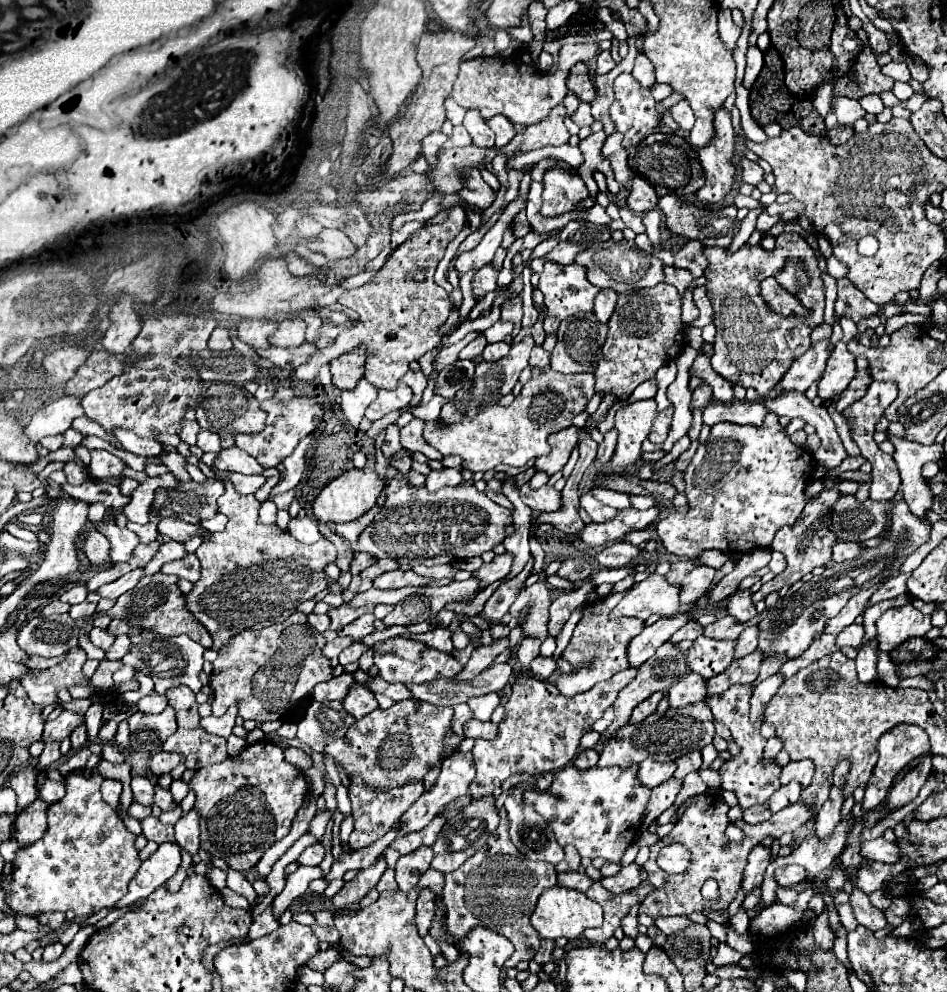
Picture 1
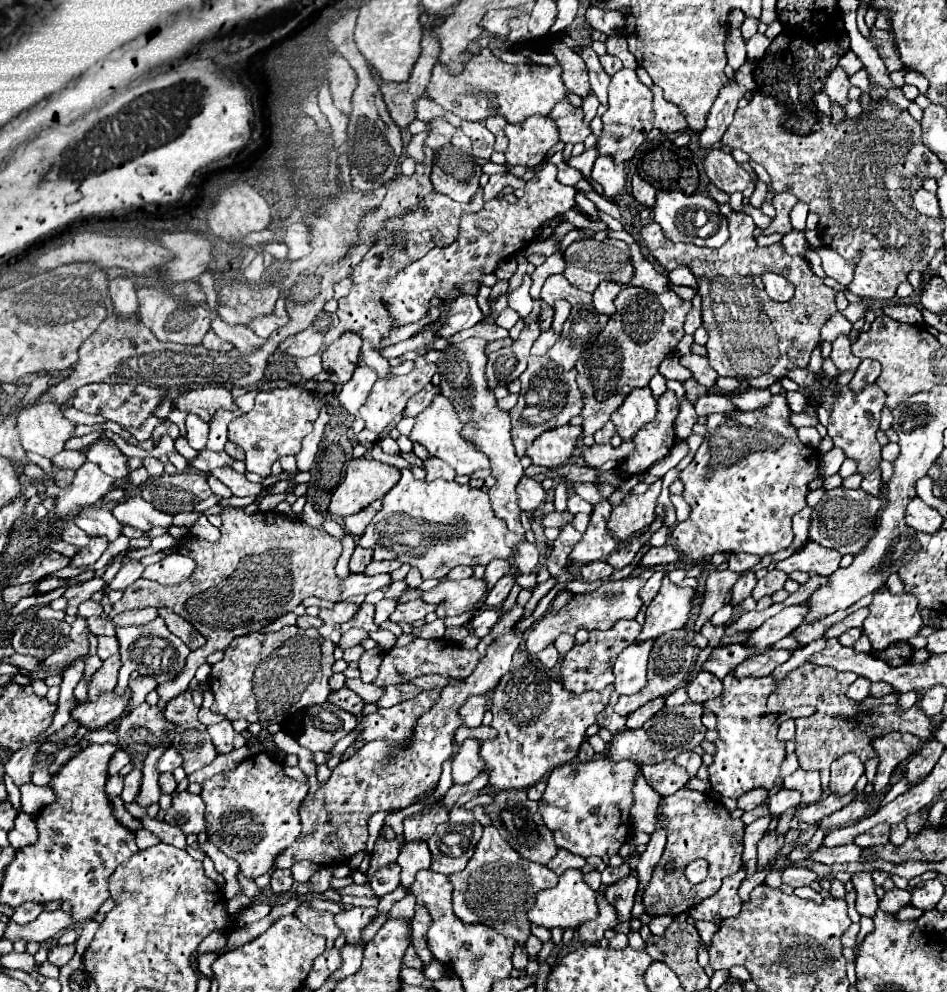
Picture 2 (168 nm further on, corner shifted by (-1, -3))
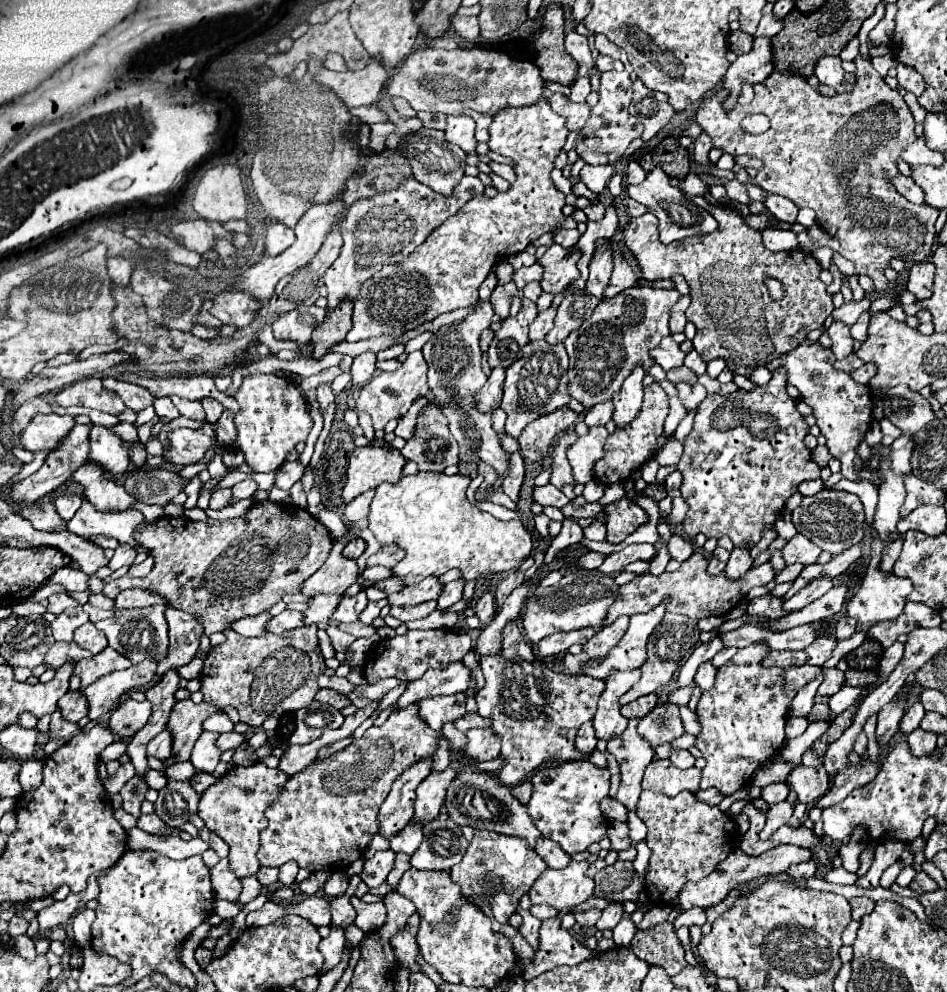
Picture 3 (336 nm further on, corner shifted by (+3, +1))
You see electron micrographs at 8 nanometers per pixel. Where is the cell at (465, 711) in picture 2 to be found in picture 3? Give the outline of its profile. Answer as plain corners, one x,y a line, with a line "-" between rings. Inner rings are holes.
465,692
451,694
451,696
435,696
435,698
421,700
419,702
419,712
431,728
441,730
447,722
455,722
455,720
459,720
467,714
465,702
467,702

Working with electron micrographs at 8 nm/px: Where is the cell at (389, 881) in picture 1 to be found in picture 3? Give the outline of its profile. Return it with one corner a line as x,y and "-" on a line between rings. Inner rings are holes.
383,850
383,852
375,852
371,858
365,860
363,864
363,872
361,878
369,888
381,886
387,880
387,874
391,872
395,862
395,852
391,850

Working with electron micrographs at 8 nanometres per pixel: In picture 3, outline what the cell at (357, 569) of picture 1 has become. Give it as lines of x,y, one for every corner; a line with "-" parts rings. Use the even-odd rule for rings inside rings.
357,538
357,540
353,540
353,542
347,544
347,548
343,550
343,556
345,556
345,558
353,558
353,560
357,560
357,558
365,552
365,548
367,548
367,542
361,540
361,538

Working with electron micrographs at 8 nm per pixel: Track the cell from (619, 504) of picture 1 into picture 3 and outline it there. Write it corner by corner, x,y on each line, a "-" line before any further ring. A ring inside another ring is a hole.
575,432
565,434
565,436
559,438
557,446
553,448
553,454
551,454
551,458
553,458
553,464
551,464
551,484
553,484
555,488
563,488
563,486
567,486
567,484
571,484
571,486
577,484
575,478
573,478
573,472
571,472
571,464
569,464
567,456
565,456
567,448
569,448
575,440
577,440
577,434
575,434

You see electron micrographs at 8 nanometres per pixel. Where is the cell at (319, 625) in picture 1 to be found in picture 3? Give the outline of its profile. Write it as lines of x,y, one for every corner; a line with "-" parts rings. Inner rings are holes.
285,610
285,612
281,612
279,616
275,616
275,618
269,622
267,630
273,632
273,634
281,634
281,632
285,632
285,630
293,630
293,628
303,626
303,618
305,618
303,612

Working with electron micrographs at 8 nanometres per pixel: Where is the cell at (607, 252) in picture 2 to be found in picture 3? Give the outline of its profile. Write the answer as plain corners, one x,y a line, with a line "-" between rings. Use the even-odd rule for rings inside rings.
553,244
547,248
545,256
539,260
539,264
545,268
541,288
543,292
563,292
569,284
573,284
579,278
577,262
581,258
579,248
563,248
559,244

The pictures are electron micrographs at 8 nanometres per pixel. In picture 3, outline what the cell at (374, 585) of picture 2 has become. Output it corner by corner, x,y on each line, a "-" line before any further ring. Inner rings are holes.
354,525
351,528
352,535
339,538
325,560
325,564
303,584
303,594
313,598
317,594
343,594
351,584
357,582
357,578
363,576
365,568
359,568
355,560
343,558
343,548
347,542
357,538
357,533
362,530
361,527

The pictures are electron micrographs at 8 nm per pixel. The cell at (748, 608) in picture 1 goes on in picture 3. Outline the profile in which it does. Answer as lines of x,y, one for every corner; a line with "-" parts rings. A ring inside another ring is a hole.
735,548
731,552
731,558
729,558
727,566
725,566
725,576
729,580
737,580
751,568
751,564
753,564
753,560
751,560
749,552
743,552
743,548

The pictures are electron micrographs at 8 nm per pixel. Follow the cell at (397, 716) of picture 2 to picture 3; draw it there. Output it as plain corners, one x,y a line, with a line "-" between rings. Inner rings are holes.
463,662
449,664
443,672
427,670
423,674
423,678
407,684
407,690
397,700
395,710
401,710
407,704
419,702
419,700
425,700
425,698
465,692
469,688
469,684
471,684
471,670

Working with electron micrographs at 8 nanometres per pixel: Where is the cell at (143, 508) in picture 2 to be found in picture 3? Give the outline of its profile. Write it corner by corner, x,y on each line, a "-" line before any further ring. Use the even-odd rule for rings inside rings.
83,464
71,480
85,488
87,500
101,512
127,512
133,510
133,504
137,502
123,486
103,476
103,470
99,470
97,464

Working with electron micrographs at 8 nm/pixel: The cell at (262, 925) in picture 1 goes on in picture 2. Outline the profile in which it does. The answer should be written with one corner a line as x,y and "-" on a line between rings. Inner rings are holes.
275,870
271,874
271,888
273,892
287,892
293,886
293,878
289,870

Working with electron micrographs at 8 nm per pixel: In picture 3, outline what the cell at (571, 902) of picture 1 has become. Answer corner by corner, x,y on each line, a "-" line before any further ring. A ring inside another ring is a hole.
571,862
563,870
547,868
531,886
531,904
547,904
555,910
567,910
587,902
593,896
593,880
585,876
589,864

